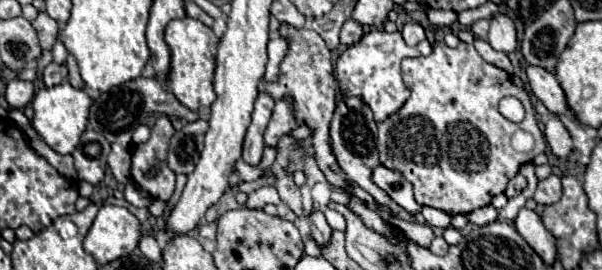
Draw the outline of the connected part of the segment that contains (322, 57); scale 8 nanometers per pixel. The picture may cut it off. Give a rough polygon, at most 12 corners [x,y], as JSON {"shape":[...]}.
{"shape":[[281,24],[289,42],[277,82],[259,90],[293,96],[313,130],[319,168],[345,190],[329,148],[339,90],[331,52],[311,28]]}

